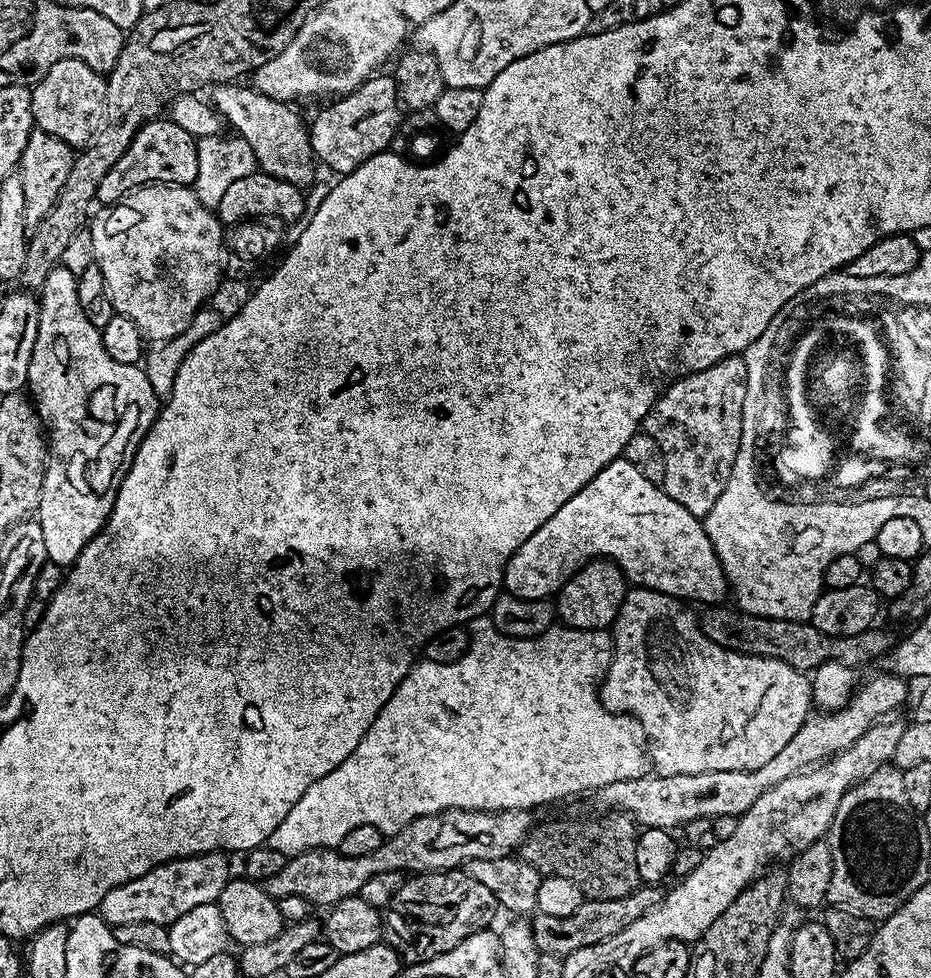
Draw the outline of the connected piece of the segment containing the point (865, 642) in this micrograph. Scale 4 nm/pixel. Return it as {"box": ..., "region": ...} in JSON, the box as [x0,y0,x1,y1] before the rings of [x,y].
{"box":[699,606,894,674],"region":[[[708,606],[699,613],[700,628],[708,638],[727,648],[733,648],[736,652],[749,652],[751,656],[769,656],[781,660],[805,674],[815,673],[817,668],[831,663],[845,664],[853,670],[859,669],[859,664],[868,664],[880,655],[881,659],[894,644],[891,634],[883,632],[879,626],[849,636],[827,636],[804,620],[775,620],[766,614],[724,607]]]}

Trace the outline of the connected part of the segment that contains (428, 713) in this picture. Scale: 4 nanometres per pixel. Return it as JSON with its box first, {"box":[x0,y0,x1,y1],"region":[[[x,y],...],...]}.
{"box":[270,614,650,856],"region":[[[485,614],[470,621],[470,647],[468,653],[453,664],[439,664],[421,659],[413,664],[406,678],[398,686],[396,693],[382,706],[378,718],[366,730],[362,742],[330,774],[326,774],[318,782],[294,802],[294,810],[282,818],[282,822],[274,830],[270,841],[271,847],[276,848],[283,856],[297,856],[315,848],[336,848],[354,826],[369,824],[378,826],[385,837],[401,832],[407,824],[414,822],[419,816],[432,816],[435,812],[447,812],[450,808],[465,808],[471,812],[505,812],[506,810],[535,809],[535,804],[548,804],[559,796],[572,796],[575,792],[599,790],[610,782],[622,782],[635,776],[645,775],[650,761],[646,751],[646,737],[644,728],[627,714],[609,712],[607,706],[601,702],[598,685],[604,678],[612,661],[612,634],[602,628],[569,628],[567,626],[553,626],[548,631],[534,638],[514,638],[502,634],[494,626],[491,615]]]}

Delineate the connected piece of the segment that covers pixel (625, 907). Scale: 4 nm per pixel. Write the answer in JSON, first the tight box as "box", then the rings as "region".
{"box":[531,886,666,957],"region":[[[641,886],[626,898],[610,898],[609,900],[585,899],[582,906],[574,914],[566,918],[554,918],[554,914],[536,914],[531,917],[532,937],[541,954],[549,952],[558,957],[574,954],[574,950],[582,950],[586,946],[594,946],[598,942],[606,942],[618,930],[624,930],[642,914],[646,914],[654,906],[658,906],[666,895],[660,886]]]}

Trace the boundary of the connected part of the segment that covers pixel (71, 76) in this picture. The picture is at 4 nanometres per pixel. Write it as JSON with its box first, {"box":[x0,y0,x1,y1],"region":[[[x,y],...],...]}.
{"box":[32,60,108,150],"region":[[[81,60],[54,62],[50,70],[32,88],[32,119],[35,127],[46,134],[54,134],[73,150],[89,148],[104,129],[108,117],[106,94],[108,81]]]}

